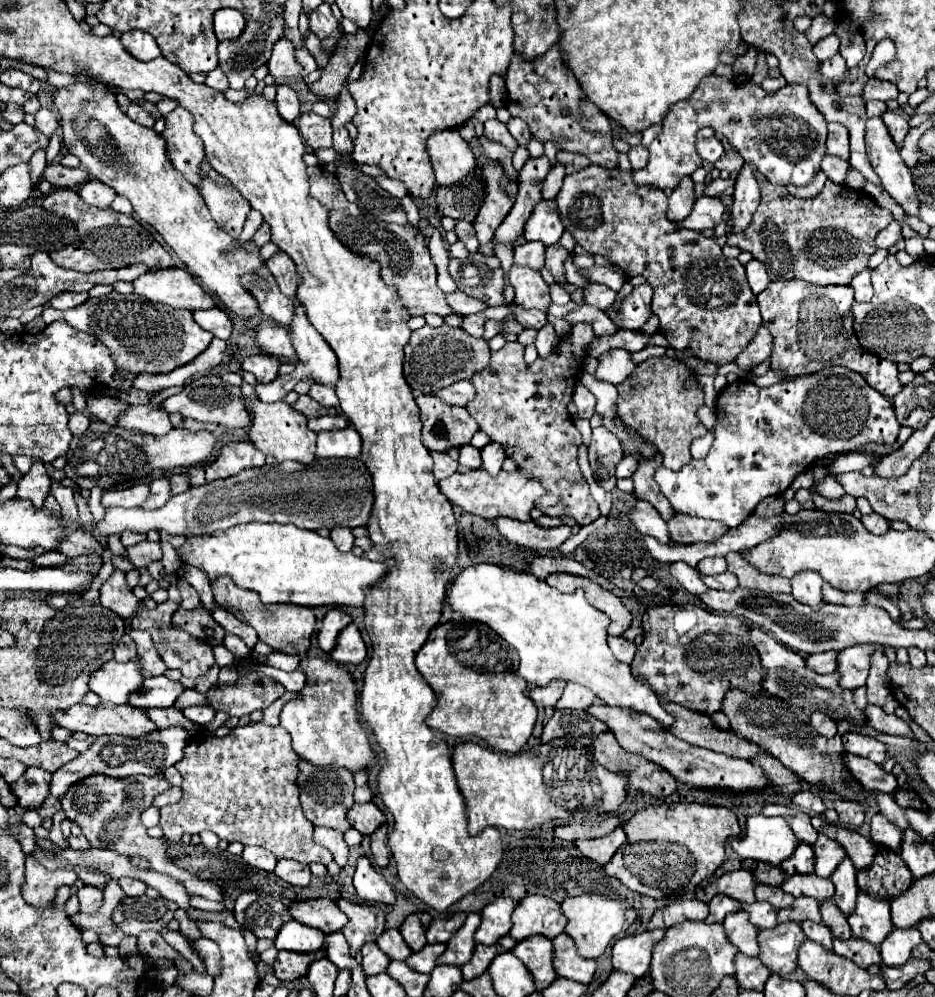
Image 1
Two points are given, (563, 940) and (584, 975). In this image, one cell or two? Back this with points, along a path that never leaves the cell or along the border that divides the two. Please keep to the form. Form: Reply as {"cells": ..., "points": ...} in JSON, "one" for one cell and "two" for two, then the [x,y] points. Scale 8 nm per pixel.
{"cells":"one","points":[[562,956]]}

